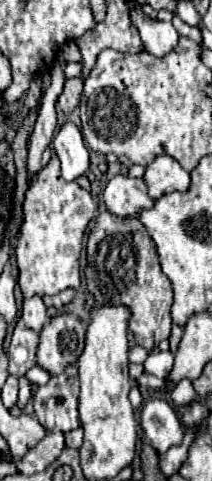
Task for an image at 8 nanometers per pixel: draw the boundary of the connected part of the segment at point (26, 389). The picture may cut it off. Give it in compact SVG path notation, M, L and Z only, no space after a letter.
M26 377L20 379L20 395L18 395L18 407L26 407L26 403L32 399L32 385Z

